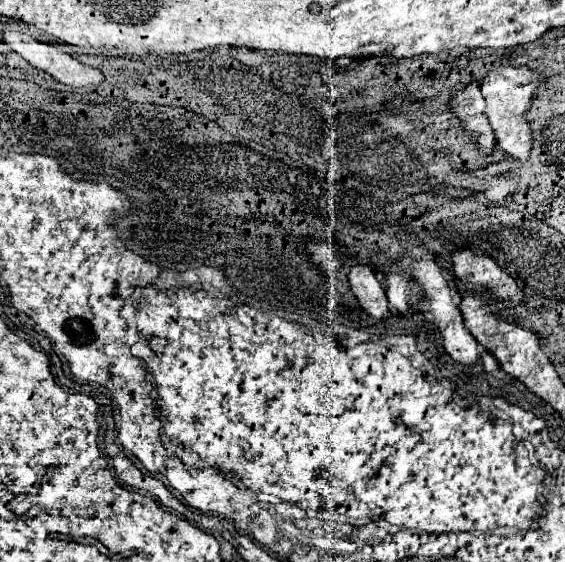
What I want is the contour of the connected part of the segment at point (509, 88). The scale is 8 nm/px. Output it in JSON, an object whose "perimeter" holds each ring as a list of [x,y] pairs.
{"perimeter":[[[510,67],[510,69],[494,69],[490,71],[480,89],[482,89],[482,95],[486,99],[486,109],[484,109],[484,115],[488,117],[494,133],[496,133],[496,139],[500,143],[500,147],[514,159],[526,159],[528,153],[530,153],[530,127],[528,127],[528,121],[522,117],[528,107],[530,107],[530,101],[532,97],[536,95],[536,87],[540,85],[542,81],[542,75],[534,73],[532,69],[528,67]]]}

